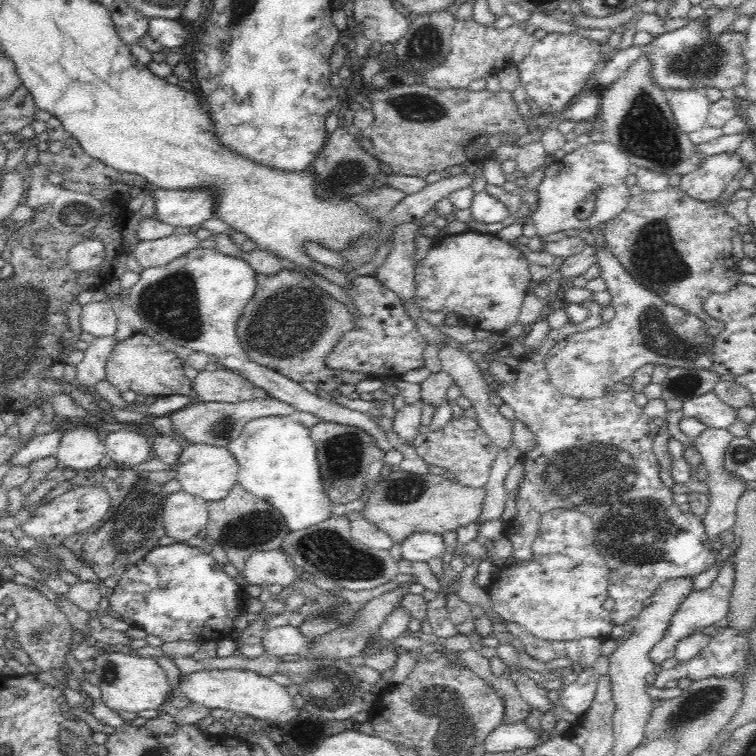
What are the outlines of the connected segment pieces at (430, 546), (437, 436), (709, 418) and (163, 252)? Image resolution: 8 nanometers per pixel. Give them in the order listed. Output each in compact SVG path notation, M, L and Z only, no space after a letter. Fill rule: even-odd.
M432 533L411 534L401 544L402 560L408 562L428 562L433 558L442 558L448 545L442 535Z
M452 417L436 431L420 433L414 442L415 452L428 467L438 467L452 473L461 486L485 490L490 482L493 462L499 454L496 444L482 430L476 418Z
M714 392L691 398L682 407L683 416L695 418L704 426L717 429L727 429L737 420L737 410L729 407Z
M193 233L190 235L174 234L168 238L140 241L134 253L138 264L146 269L163 267L197 248L198 241Z

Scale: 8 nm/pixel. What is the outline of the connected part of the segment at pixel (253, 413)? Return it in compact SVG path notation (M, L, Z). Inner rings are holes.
M275 397L267 399L252 399L241 403L223 402L192 402L187 407L171 413L172 430L182 439L190 443L204 443L213 446L228 447L232 440L240 437L244 427L253 420L269 416L283 416L294 412L294 407L284 403Z

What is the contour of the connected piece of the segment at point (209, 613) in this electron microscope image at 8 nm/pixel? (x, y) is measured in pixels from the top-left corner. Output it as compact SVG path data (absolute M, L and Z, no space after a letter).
M185 543L157 545L123 572L110 596L110 609L119 614L121 620L132 620L133 633L158 636L163 643L182 640L218 642L234 632L234 622L246 609L250 596L242 591L236 580L226 574L223 565L217 563L210 553Z

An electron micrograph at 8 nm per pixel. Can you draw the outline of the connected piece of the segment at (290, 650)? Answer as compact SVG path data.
M285 625L265 631L263 648L269 656L280 658L281 656L299 656L308 646L310 638L306 638L299 627Z

